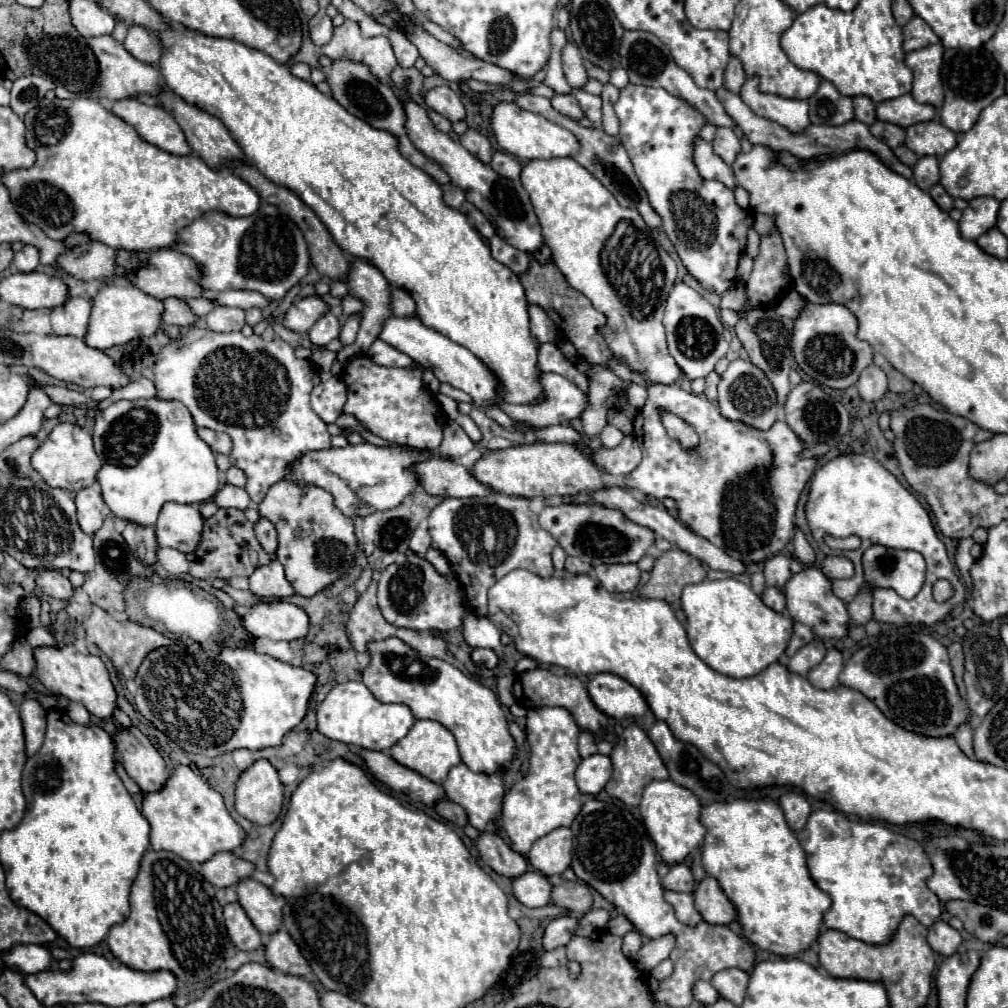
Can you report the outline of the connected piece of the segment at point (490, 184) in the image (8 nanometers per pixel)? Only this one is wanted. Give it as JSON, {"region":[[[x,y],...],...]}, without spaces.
{"region":[[[404,101],[404,113],[406,113],[406,133],[408,133],[410,141],[426,157],[444,165],[444,171],[450,175],[452,183],[458,185],[462,191],[466,191],[466,199],[470,203],[474,203],[494,223],[496,235],[520,251],[534,253],[542,245],[542,233],[540,233],[538,217],[532,209],[532,203],[530,203],[528,193],[524,191],[522,183],[500,177],[488,165],[480,163],[474,155],[470,155],[460,143],[454,143],[446,133],[440,133],[432,125],[432,121],[428,117],[428,109],[422,107],[420,103]]]}

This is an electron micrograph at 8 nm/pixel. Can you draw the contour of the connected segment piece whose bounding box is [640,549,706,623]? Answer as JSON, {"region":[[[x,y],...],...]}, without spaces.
{"region":[[[670,549],[656,559],[654,569],[650,571],[650,581],[640,589],[640,597],[666,601],[676,613],[678,621],[684,623],[686,615],[680,607],[680,593],[686,585],[700,583],[704,579],[706,569],[696,557],[680,549]]]}

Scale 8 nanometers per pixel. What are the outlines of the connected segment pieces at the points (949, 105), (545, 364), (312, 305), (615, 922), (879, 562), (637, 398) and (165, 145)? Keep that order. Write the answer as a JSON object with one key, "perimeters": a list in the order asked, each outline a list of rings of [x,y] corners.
{"perimeters":[[[[946,49],[942,65],[944,105],[940,109],[942,125],[948,125],[954,133],[966,133],[978,121],[984,107],[1004,95],[1004,73],[1000,71],[994,57],[984,49]]],[[[540,343],[538,345],[538,369],[548,373],[558,373],[572,381],[578,389],[588,391],[588,377],[576,369],[576,365],[566,359],[556,343]]],[[[310,295],[300,299],[286,311],[286,319],[282,321],[282,325],[298,333],[310,331],[310,327],[328,311],[330,311],[330,305],[320,295]]],[[[620,913],[620,915],[616,915],[614,919],[610,919],[608,921],[608,931],[612,933],[612,935],[618,935],[618,937],[624,937],[626,933],[630,933],[630,931],[634,931],[634,925]]],[[[872,545],[864,551],[862,565],[868,585],[890,587],[904,599],[912,599],[924,583],[922,577],[926,573],[926,563],[916,551],[898,551]]],[[[630,383],[630,387],[628,387],[626,391],[628,391],[628,401],[630,401],[630,405],[636,407],[636,409],[642,409],[642,407],[644,407],[644,401],[646,401],[646,397],[648,397],[646,387],[642,387],[642,385],[638,385],[638,383]]],[[[124,99],[114,103],[112,113],[124,119],[128,125],[132,125],[138,131],[138,135],[148,143],[172,155],[192,153],[180,125],[166,109],[144,105],[136,99]]]]}

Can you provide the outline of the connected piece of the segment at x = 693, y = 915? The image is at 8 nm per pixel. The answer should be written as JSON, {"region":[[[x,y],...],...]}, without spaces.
{"region":[[[666,891],[664,897],[666,897],[666,901],[674,907],[676,917],[678,917],[680,923],[690,925],[690,927],[696,927],[698,923],[702,923],[702,915],[696,911],[696,907],[694,907],[694,897],[692,897],[692,895]]]}

